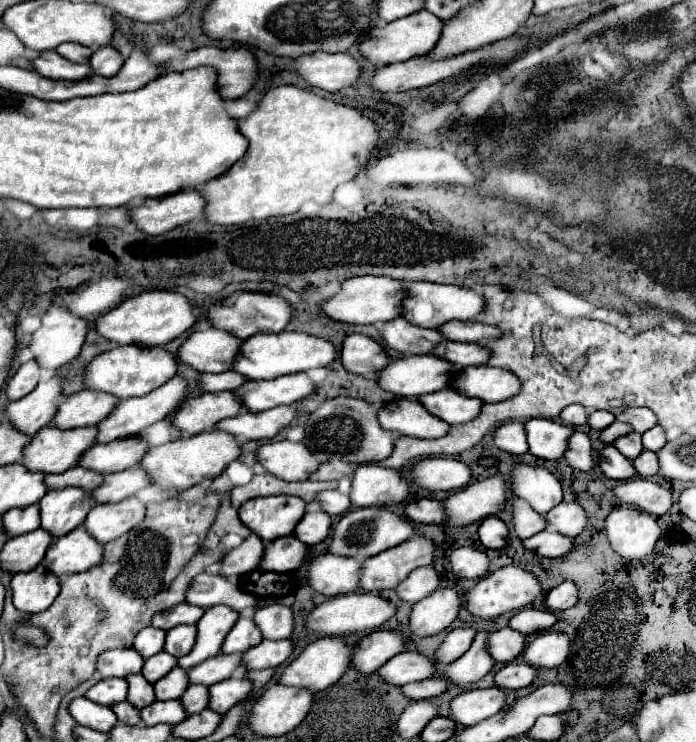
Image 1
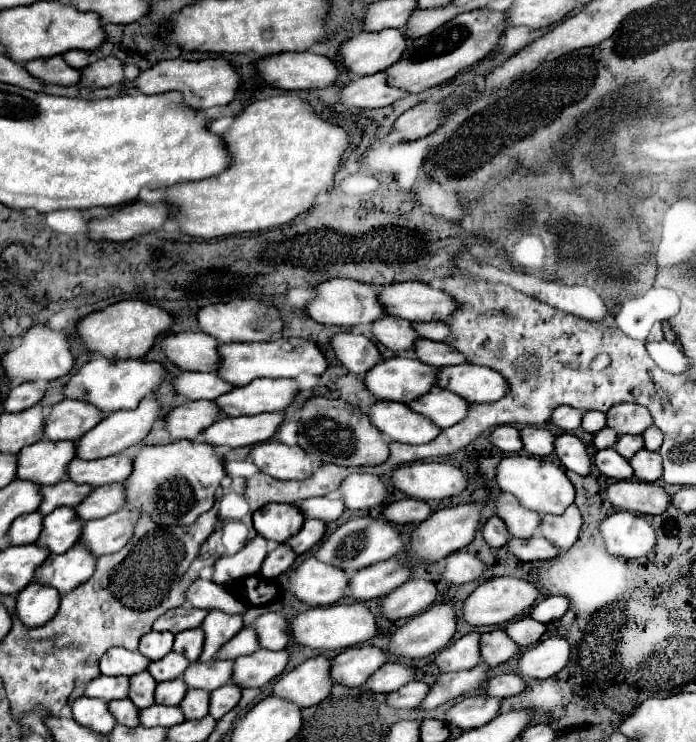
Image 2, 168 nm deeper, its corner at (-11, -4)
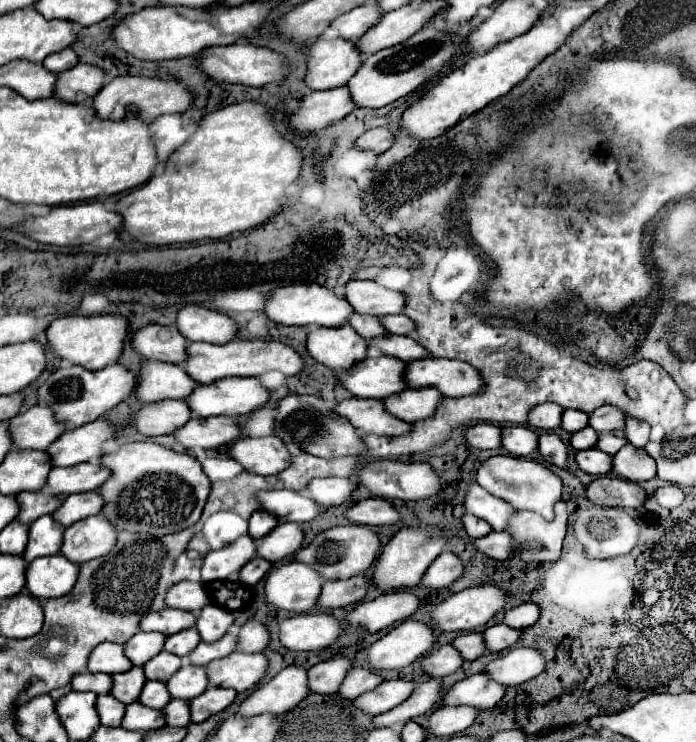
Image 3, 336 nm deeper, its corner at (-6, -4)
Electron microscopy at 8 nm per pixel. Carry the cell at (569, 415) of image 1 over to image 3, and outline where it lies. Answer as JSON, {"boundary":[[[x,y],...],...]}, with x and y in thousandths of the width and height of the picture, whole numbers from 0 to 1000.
{"boundary":[[[793,542],[790,544],[773,544],[761,555],[761,569],[770,569],[770,571],[761,571],[761,574],[779,577],[779,580],[796,580],[807,571],[807,555],[810,555],[810,550],[802,544],[793,544]]]}

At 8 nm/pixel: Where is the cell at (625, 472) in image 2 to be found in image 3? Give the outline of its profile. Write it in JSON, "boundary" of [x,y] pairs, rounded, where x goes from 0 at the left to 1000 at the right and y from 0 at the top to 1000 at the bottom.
{"boundary":[[[859,604],[830,609],[828,623],[839,636],[853,639],[853,642],[868,642],[868,639],[879,636],[879,615],[859,606]]]}

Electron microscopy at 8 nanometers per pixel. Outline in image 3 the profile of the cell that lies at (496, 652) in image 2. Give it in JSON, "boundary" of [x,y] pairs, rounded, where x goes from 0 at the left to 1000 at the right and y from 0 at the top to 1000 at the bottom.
{"boundary":[[[672,852],[667,857],[658,857],[649,868],[664,881],[667,889],[687,889],[690,884],[695,884],[695,876],[698,876],[693,852]]]}

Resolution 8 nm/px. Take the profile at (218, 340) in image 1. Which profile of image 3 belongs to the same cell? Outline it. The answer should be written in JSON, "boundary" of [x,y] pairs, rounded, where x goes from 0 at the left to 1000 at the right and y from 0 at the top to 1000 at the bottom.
{"boundary":[[[216,437],[190,450],[190,469],[213,485],[230,485],[244,491],[267,488],[270,458],[250,439]]]}

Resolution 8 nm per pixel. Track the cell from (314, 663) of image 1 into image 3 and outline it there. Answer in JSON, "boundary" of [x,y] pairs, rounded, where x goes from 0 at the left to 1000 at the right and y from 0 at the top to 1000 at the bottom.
{"boundary":[[[414,898],[365,930],[345,949],[342,965],[371,965],[379,960],[408,962],[425,954],[443,935],[443,903],[434,898]]]}

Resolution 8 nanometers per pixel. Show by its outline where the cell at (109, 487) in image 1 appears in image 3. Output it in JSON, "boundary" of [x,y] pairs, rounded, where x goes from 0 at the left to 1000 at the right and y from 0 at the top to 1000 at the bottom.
{"boundary":[[[141,660],[101,666],[95,671],[95,677],[75,693],[75,698],[80,704],[86,704],[89,709],[101,709],[112,701],[121,701],[126,695],[141,693],[147,687],[147,682],[149,682],[149,674],[147,674]]]}

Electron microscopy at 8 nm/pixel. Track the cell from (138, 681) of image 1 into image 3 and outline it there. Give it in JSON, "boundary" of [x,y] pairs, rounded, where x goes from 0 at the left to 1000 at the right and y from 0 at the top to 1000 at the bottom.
{"boundary":[[[193,898],[190,903],[175,908],[164,908],[161,914],[164,914],[164,930],[161,930],[164,941],[170,941],[175,949],[198,946],[204,925],[210,922],[210,911],[201,898]]]}

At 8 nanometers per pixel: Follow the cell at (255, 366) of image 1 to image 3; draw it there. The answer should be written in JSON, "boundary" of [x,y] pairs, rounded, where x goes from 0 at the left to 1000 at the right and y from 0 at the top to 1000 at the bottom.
{"boundary":[[[336,458],[328,464],[296,464],[276,461],[270,466],[270,485],[261,493],[282,515],[302,518],[325,507],[374,507],[388,499],[402,499],[411,507],[425,507],[437,499],[434,480],[408,461],[379,461],[379,458]]]}

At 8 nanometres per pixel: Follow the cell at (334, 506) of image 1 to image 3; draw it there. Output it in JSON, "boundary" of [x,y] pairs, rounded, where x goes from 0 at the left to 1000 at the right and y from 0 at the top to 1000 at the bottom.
{"boundary":[[[388,660],[374,663],[371,674],[376,685],[382,685],[399,704],[445,704],[460,695],[463,682],[457,682],[437,663],[425,660]]]}

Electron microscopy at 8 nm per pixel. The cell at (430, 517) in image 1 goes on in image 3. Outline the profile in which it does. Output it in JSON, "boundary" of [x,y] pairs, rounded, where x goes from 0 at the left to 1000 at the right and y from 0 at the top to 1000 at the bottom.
{"boundary":[[[526,671],[511,677],[497,693],[500,701],[509,706],[526,709],[546,709],[546,706],[569,706],[578,701],[575,690],[552,671]]]}

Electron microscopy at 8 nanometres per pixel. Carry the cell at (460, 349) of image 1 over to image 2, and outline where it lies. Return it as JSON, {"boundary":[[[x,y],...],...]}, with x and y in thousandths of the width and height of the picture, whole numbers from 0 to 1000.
{"boundary":[[[602,456],[602,461],[596,461],[593,466],[593,474],[596,480],[611,488],[611,491],[619,491],[625,496],[639,496],[639,493],[654,493],[654,491],[665,491],[668,488],[668,480],[654,472],[651,466],[639,464],[639,461],[622,461],[622,458],[608,458]]]}

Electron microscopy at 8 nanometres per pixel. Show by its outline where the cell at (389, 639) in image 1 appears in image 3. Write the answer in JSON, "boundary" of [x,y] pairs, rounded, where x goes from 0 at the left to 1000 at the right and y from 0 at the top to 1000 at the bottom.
{"boundary":[[[474,887],[457,892],[443,903],[443,925],[457,935],[480,935],[486,933],[503,900],[509,900],[509,895],[500,887]]]}

